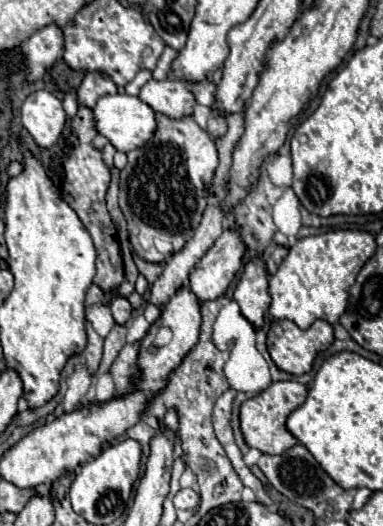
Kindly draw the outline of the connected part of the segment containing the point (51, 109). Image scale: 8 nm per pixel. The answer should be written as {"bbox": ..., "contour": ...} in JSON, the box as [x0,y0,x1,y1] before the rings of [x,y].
{"bbox":[20,90,66,148],"contour":[[[46,90],[32,92],[24,100],[20,112],[24,128],[30,132],[40,148],[58,144],[66,128],[66,112],[62,108],[62,102],[54,94]]]}

